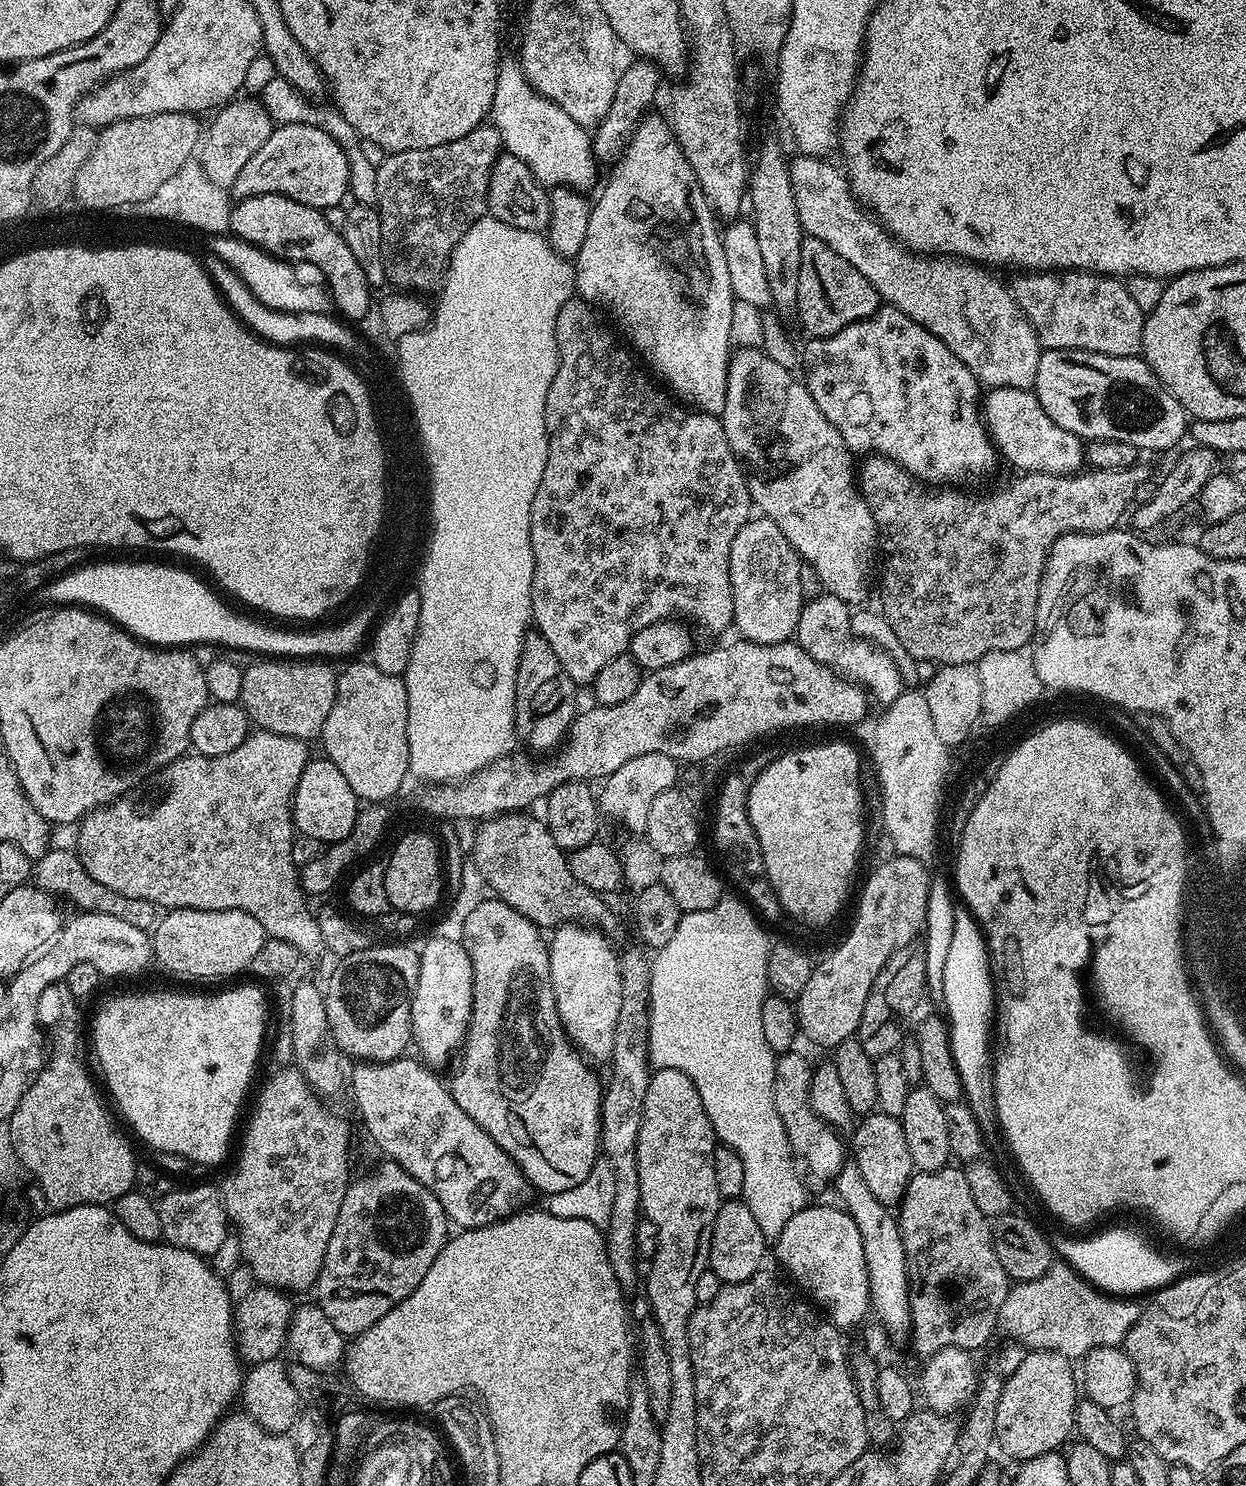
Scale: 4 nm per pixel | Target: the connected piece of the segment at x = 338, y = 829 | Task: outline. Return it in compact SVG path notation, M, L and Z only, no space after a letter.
M327 758L309 759L307 766L302 770L302 778L298 778L296 792L292 796L292 822L297 833L309 836L312 840L321 840L321 845L335 844L338 840L344 840L354 830L356 813L358 811L358 797L354 790L350 790L350 782L342 775L342 770L334 766Z

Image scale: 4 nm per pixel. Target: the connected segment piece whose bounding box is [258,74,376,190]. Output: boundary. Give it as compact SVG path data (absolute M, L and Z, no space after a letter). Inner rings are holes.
M275 74L269 76L269 80L264 84L264 89L258 93L258 99L270 114L270 118L277 125L309 124L326 130L326 134L330 134L330 138L334 138L338 142L338 146L342 146L342 150L348 159L348 165L350 166L349 189L356 190L356 188L373 185L376 181L376 170L362 154L359 145L360 135L356 133L354 126L350 126L350 122L346 122L346 118L342 118L342 114L337 112L335 107L323 108L322 105L316 104L320 102L305 96L303 92L299 92L294 86L290 86L290 82L286 82L286 78Z

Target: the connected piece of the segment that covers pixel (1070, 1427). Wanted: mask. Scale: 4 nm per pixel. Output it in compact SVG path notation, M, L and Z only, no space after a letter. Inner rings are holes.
M1032 1350L1023 1359L1022 1366L1004 1380L995 1443L1016 1462L1050 1454L1069 1443L1068 1435L1073 1435L1076 1426L1078 1403L1078 1376L1072 1373L1072 1364L1069 1357L1057 1352Z

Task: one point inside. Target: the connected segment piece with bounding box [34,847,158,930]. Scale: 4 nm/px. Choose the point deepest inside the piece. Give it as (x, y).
(60, 875)

